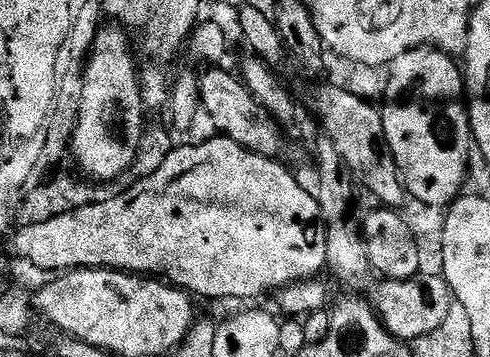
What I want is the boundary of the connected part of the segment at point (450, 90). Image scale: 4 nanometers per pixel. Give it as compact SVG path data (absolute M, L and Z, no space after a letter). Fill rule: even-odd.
M413 47L398 54L392 65L392 71L394 71L394 73L390 76L390 89L386 92L386 105L381 105L380 108L382 121L384 122L384 134L386 135L388 146L394 155L394 160L398 164L398 170L402 174L402 183L405 184L407 193L409 193L413 199L426 204L427 209L434 210L434 208L442 207L442 209L445 209L463 195L464 189L462 189L462 183L466 180L466 167L470 164L470 148L472 152L470 114L467 101L464 99L464 72L459 65L458 68L454 65L457 64L455 57L447 54L445 51L442 51L442 53L437 52L434 48L412 48Z

